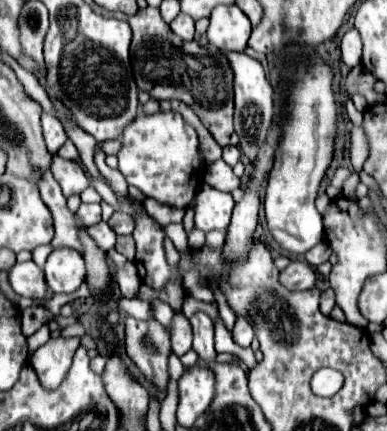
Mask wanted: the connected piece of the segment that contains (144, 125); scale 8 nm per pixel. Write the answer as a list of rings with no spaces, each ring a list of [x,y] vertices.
[[[175,112],[161,114],[139,114],[131,126],[125,128],[121,140],[119,172],[125,176],[129,186],[139,188],[147,198],[157,200],[173,208],[187,208],[195,198],[201,184],[199,168],[203,166],[199,156],[197,132]]]

